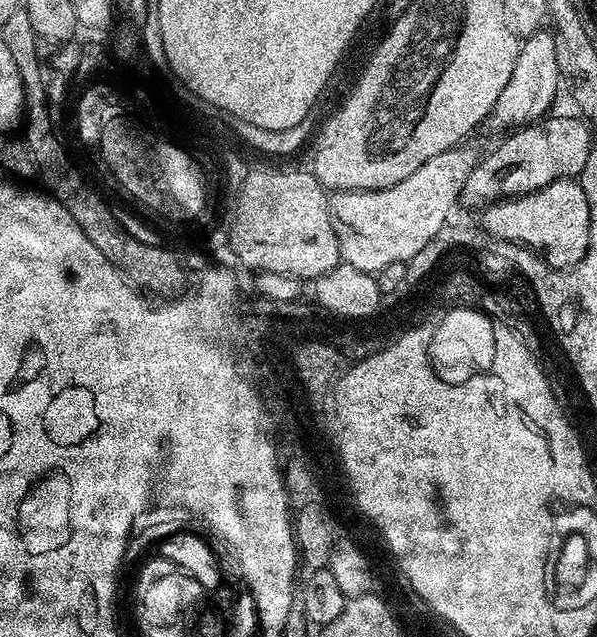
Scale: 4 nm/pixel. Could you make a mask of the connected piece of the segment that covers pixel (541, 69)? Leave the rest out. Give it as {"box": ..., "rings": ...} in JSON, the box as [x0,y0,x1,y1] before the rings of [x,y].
{"box":[490,29,561,129],"rings":[[[541,29],[521,42],[514,73],[510,73],[510,81],[506,81],[506,89],[502,89],[494,105],[490,123],[496,127],[508,127],[504,129],[519,129],[545,118],[553,110],[556,90],[561,90],[561,87],[555,39],[551,30]]]}

